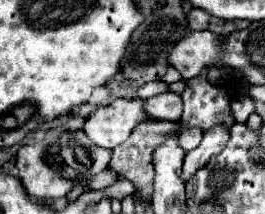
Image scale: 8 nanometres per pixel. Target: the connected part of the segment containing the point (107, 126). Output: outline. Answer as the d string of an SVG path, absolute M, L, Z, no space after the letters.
M113 100L109 106L95 108L83 124L83 132L87 138L101 148L115 148L135 128L147 120L143 116L143 100Z

